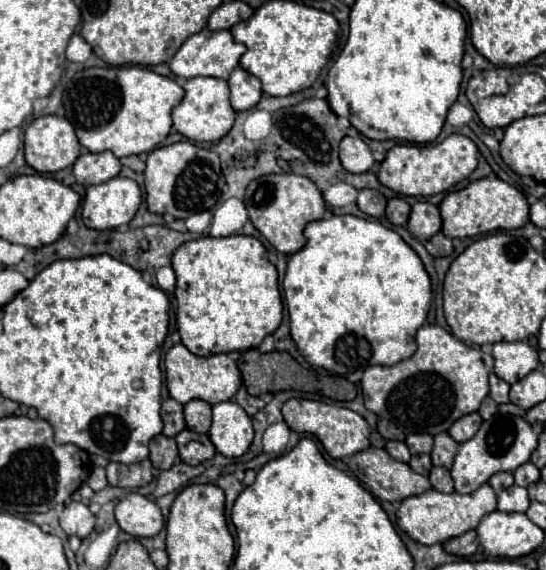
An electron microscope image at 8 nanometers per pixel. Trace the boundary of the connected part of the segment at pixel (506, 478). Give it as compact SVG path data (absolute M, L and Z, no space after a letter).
M496 473L496 475L490 477L488 483L496 493L500 493L500 491L508 489L510 485L514 485L514 475L512 473Z

